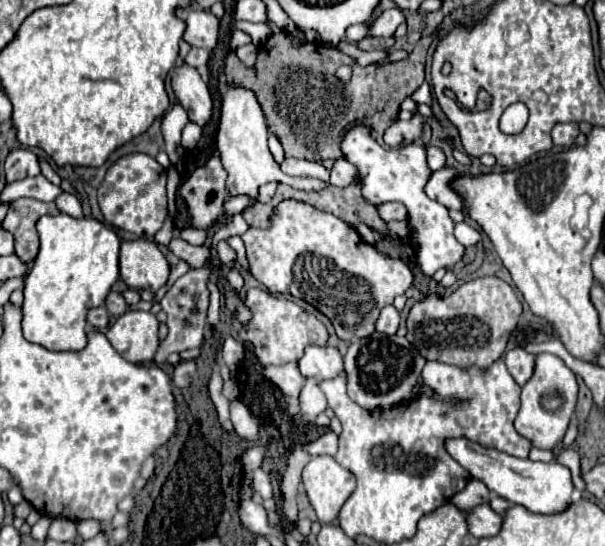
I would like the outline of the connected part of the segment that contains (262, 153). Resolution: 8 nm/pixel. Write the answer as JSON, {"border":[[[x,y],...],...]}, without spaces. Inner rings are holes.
{"border":[[[227,87],[221,105],[221,123],[217,133],[217,149],[227,171],[227,193],[231,197],[247,195],[257,199],[259,187],[269,181],[279,181],[281,167],[273,161],[267,147],[267,123],[255,95],[241,87]]]}

